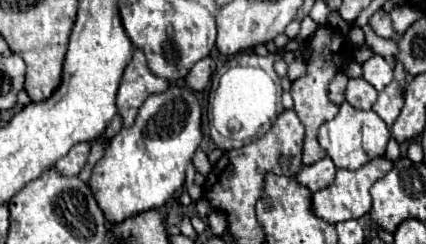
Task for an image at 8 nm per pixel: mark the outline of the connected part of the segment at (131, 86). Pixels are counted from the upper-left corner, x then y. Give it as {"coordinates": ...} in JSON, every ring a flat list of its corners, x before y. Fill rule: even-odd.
{"coordinates":[[136,49,132,61,128,63,128,67,124,71,124,77,120,81,120,89,116,95,116,107,124,119,124,127,130,127,134,123,136,113,148,95,162,93,168,87,170,87,170,81,156,77,148,69,144,53,140,49]]}

